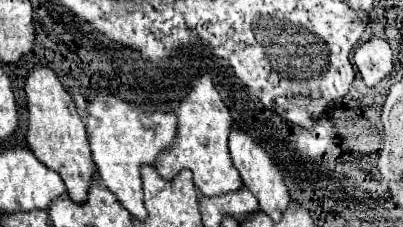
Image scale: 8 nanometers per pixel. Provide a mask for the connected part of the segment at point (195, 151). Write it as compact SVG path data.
M204 74L192 82L192 90L182 100L180 108L176 110L176 116L178 116L178 136L176 136L172 148L158 158L158 162L156 162L158 174L164 180L172 180L182 170L190 170L194 176L196 188L206 198L234 194L240 188L244 188L238 170L230 162L230 150L228 150L228 136L234 128L234 120L208 74Z

